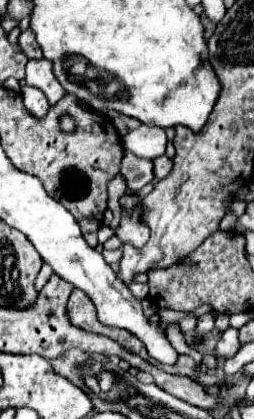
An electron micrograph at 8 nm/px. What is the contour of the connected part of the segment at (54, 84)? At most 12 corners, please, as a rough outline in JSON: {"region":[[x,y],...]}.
{"region":[[30,59],[25,82],[39,88],[49,104],[65,94],[49,60]]}

